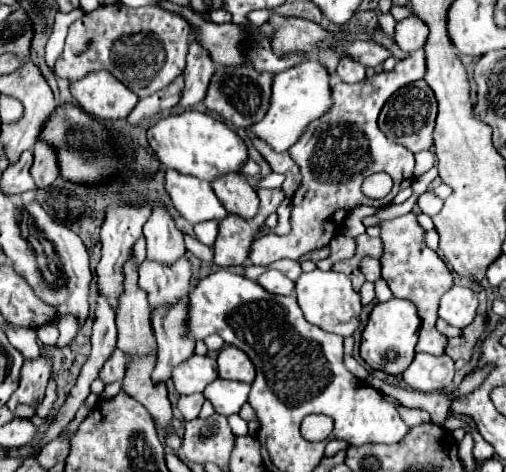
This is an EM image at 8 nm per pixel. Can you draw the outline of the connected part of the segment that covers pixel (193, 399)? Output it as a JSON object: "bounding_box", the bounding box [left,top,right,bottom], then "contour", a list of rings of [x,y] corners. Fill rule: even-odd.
{"bounding_box":[179,394,203,420],"contour":[[[187,394],[179,398],[179,410],[183,414],[183,420],[195,420],[199,416],[201,404],[203,404],[203,394]]]}

